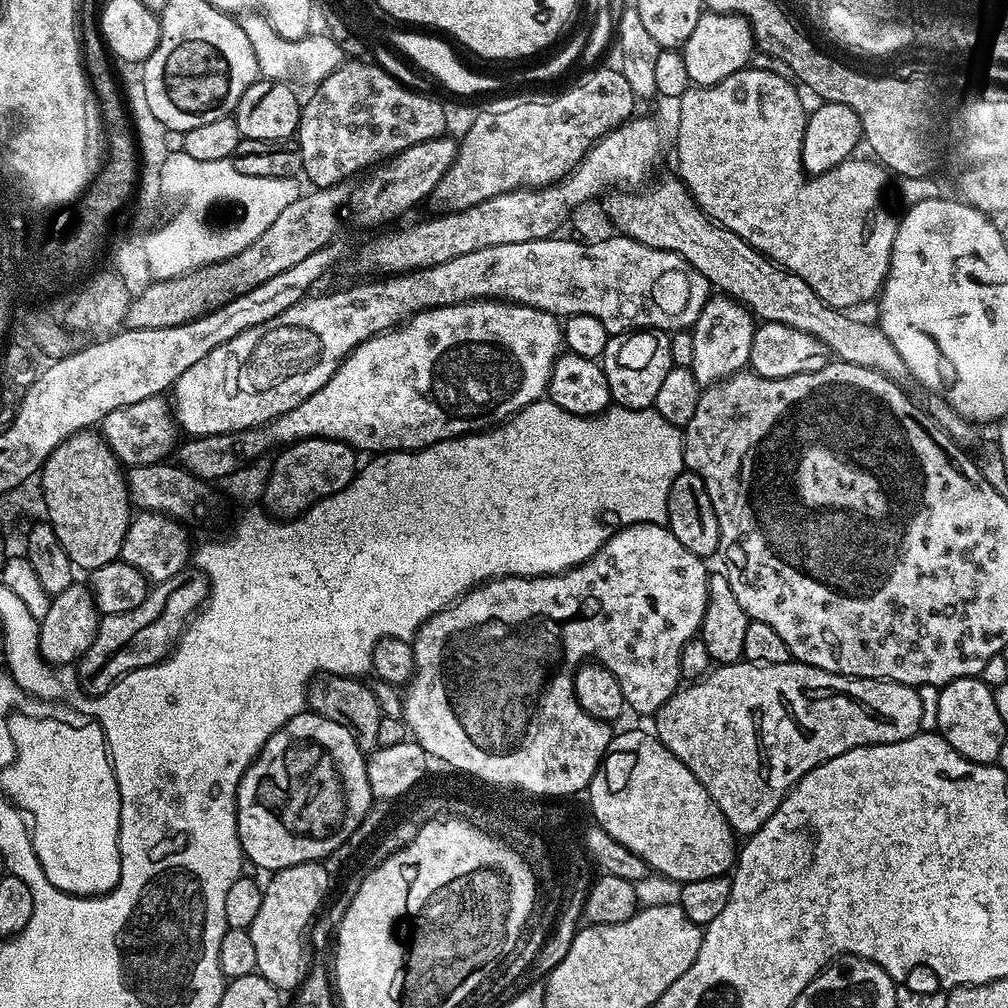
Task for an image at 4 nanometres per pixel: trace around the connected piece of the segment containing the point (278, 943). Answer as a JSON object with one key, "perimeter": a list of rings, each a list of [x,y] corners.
{"perimeter":[[[313,862],[273,872],[269,880],[272,881],[263,885],[262,906],[248,933],[250,938],[254,938],[254,950],[258,957],[256,972],[281,993],[287,994],[299,988],[313,963],[310,929],[324,904],[322,902],[328,892],[330,875],[323,863]]]}

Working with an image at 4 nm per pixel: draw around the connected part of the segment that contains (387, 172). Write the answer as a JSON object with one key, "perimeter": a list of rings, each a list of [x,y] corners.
{"perimeter":[[[445,134],[430,141],[418,142],[387,159],[382,168],[373,167],[367,173],[369,176],[357,188],[351,189],[346,205],[347,215],[349,212],[354,223],[368,228],[371,224],[380,224],[383,220],[402,215],[424,199],[427,201],[456,157],[458,144],[450,136]]]}

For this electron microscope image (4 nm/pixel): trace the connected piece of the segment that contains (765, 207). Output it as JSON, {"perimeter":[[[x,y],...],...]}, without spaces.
{"perimeter":[[[753,66],[738,70],[730,74],[730,78],[722,78],[722,82],[709,84],[707,86],[689,86],[680,97],[680,113],[676,116],[676,168],[679,179],[683,180],[688,188],[688,193],[696,200],[696,205],[702,211],[721,224],[726,230],[736,232],[750,247],[768,257],[774,263],[779,264],[787,272],[793,272],[818,298],[822,298],[830,306],[841,310],[856,310],[859,304],[864,304],[867,300],[875,301],[879,297],[881,290],[890,270],[892,258],[892,247],[896,237],[896,226],[898,223],[897,213],[892,213],[892,208],[888,205],[888,179],[889,173],[883,164],[875,159],[856,160],[849,158],[843,160],[834,170],[826,170],[822,174],[809,178],[802,166],[802,138],[804,137],[804,127],[808,121],[808,112],[804,104],[800,101],[800,96],[796,93],[797,85],[791,79],[780,76],[770,69],[760,69]]]}

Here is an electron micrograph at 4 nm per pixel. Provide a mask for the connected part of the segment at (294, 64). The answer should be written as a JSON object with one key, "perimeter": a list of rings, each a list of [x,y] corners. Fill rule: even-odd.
{"perimeter":[[[259,14],[241,15],[238,22],[242,30],[246,30],[246,38],[250,38],[254,58],[258,58],[260,76],[265,80],[305,80],[309,86],[315,86],[330,77],[330,74],[338,70],[346,60],[342,45],[328,36],[306,36],[290,41],[288,38],[280,37],[271,28],[270,22]]]}

